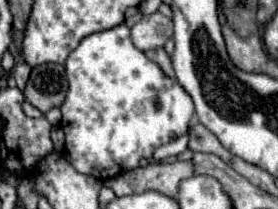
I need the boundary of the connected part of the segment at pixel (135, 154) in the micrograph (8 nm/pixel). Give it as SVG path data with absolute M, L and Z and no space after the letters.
M124 23L84 37L82 43L66 59L66 77L68 95L62 103L60 123L62 131L66 133L64 157L80 173L92 175L100 181L112 179L122 171L136 169L142 157L150 159L156 147L188 133L194 115L194 103L190 95L186 95L184 87L176 79L168 77L158 67L158 63L150 61L132 45L130 29Z

